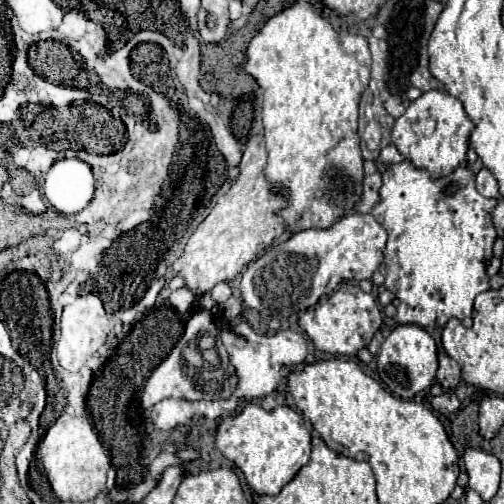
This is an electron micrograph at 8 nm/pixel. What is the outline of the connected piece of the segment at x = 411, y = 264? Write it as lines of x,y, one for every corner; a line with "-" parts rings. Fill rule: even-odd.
408,160
402,164
388,166
382,172
384,184
380,188
382,200
374,206
372,216
386,228
388,242
384,248
384,262
380,272
386,276
384,286
396,294
400,300
398,312
394,320
398,324
416,324
422,328
442,328
450,318
458,318
462,324
470,328
472,324
472,308
476,294
490,290
486,260
492,258
492,244
496,240
496,230
492,224
492,210
496,208
497,200
484,198
478,194
474,186
474,174
460,166
446,178
430,178
426,170
414,168
-
450,182
458,182
460,190
456,194
446,194
444,188

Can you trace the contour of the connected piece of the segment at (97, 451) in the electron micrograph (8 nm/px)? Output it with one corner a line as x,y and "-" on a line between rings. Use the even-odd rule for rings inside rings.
64,412
40,442
38,456
46,470
48,482
60,500
86,502
94,500
100,492
106,490
106,470
110,464
110,454
102,446
96,428
88,420
68,416

